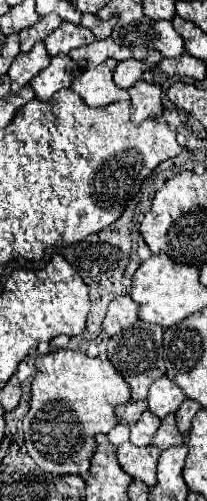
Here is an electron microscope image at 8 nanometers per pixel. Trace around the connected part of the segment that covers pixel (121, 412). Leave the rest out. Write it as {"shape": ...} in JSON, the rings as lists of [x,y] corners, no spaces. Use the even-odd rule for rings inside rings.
{"shape":[[[131,401],[131,403],[125,403],[125,405],[117,407],[115,417],[121,425],[131,425],[131,423],[139,421],[139,417],[145,409],[147,409],[147,401]]]}

